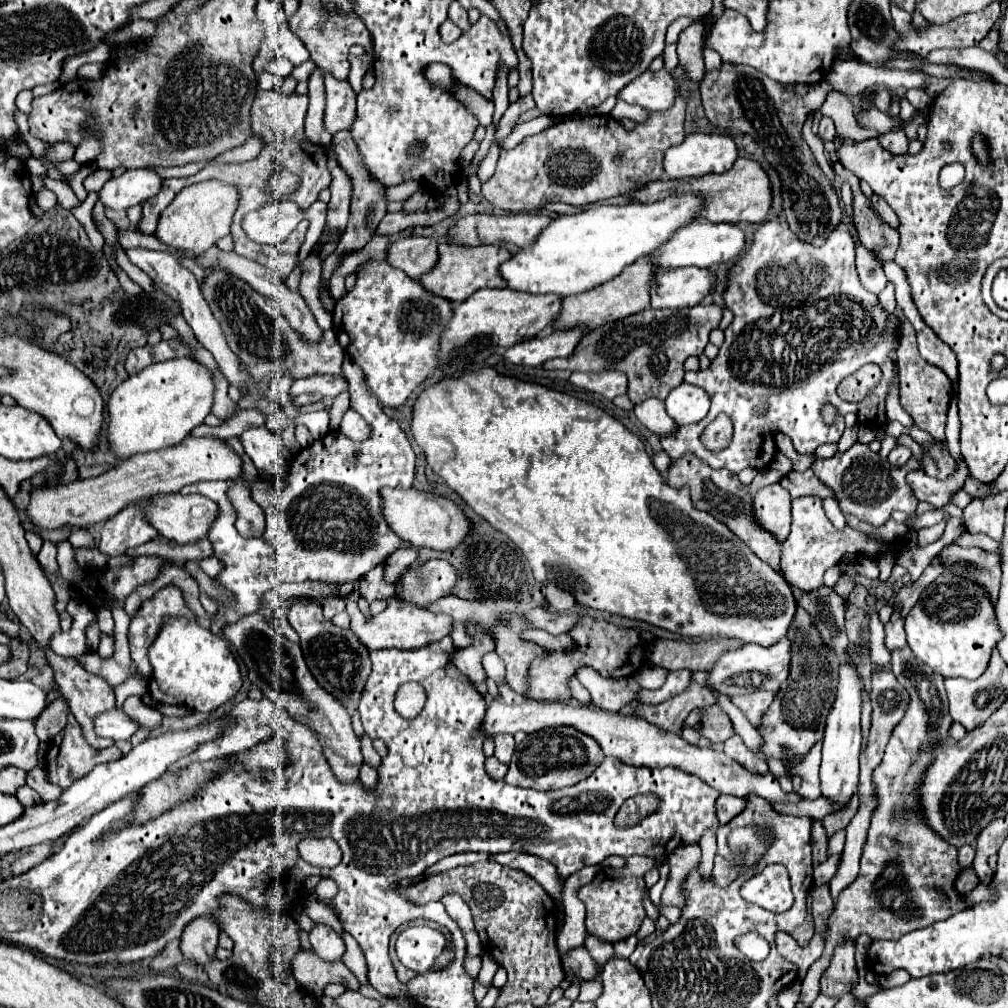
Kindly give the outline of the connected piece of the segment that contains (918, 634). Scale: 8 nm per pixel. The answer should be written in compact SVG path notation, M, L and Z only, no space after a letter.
M953 574L939 576L923 590L919 602L905 618L905 632L909 648L923 664L945 678L961 676L969 680L985 672L991 652L1003 640L991 596L985 594L983 586Z

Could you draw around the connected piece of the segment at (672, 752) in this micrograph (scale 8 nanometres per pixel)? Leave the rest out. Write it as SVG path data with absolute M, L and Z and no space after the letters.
M493 702L487 708L485 720L483 720L483 730L489 736L501 734L501 732L525 732L533 734L539 732L547 726L571 726L591 738L595 738L605 752L605 756L615 756L621 758L623 762L631 766L651 766L651 768L665 768L665 766L675 766L681 768L689 774L699 776L703 782L707 782L711 788L719 790L721 794L731 794L731 796L747 796L749 792L755 792L767 800L773 802L799 802L801 798L791 792L785 794L777 782L777 778L767 772L767 774L751 774L745 766L739 762L733 762L733 758L727 758L721 750L713 748L699 748L691 746L689 742L683 740L681 734L673 734L667 730L659 730L659 726L651 726L643 718L633 718L633 716L621 716L621 714L611 714L605 710L591 710L591 708L579 708L579 706L567 706L567 704L539 704L539 702L523 702L517 706L507 706L505 702Z

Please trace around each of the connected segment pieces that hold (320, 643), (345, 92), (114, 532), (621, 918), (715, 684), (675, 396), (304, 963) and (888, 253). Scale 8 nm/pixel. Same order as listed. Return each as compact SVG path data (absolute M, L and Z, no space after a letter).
M313 600L309 604L295 602L287 614L289 624L299 634L299 644L305 656L305 662L313 674L313 678L335 696L345 708L355 710L359 706L361 694L365 690L365 682L371 674L371 658L367 646L363 646L351 630L337 628L331 620L323 618L321 606Z
M331 74L323 76L327 106L325 106L325 128L327 132L335 134L339 130L351 130L351 122L355 122L355 92L347 80L335 80Z
M129 504L103 524L99 552L105 556L123 556L129 548L141 546L157 536L155 528L145 522L141 504Z
M634 855L629 857L625 868L619 868L619 870L617 868L601 868L599 874L593 878L593 882L579 890L579 898L583 900L583 904L587 908L587 918L585 918L587 930L611 944L635 934L645 918L645 910L641 904L643 888L645 888L643 876L647 870L654 867L654 859Z
M781 638L769 648L763 648L759 644L743 644L737 650L725 650L713 668L707 672L707 686L709 690L715 690L723 696L735 696L735 694L751 694L757 690L769 690L777 692L781 682L787 680L789 674L789 640Z
M683 382L675 390L671 390L665 400L665 406L667 414L671 414L671 418L675 418L679 426L695 424L703 420L709 412L709 394L699 386Z
M299 948L291 964L295 970L295 980L313 996L322 997L324 988L331 982L345 984L347 990L359 990L359 980L347 970L343 960L323 962L323 958L315 958L315 952Z
M855 186L853 188L853 224L855 224L857 236L861 244L883 266L883 262L895 258L895 250L899 246L899 232L889 224L885 224L869 204L871 204L869 198L865 198L859 186Z

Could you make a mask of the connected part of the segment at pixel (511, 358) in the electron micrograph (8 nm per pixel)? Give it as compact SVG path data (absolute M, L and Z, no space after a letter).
M563 330L563 332L551 332L547 336L535 336L529 340L523 340L511 350L503 354L505 362L509 364L521 364L521 366L541 366L545 360L551 358L567 358L571 350L577 346L579 338L587 334L587 330Z

